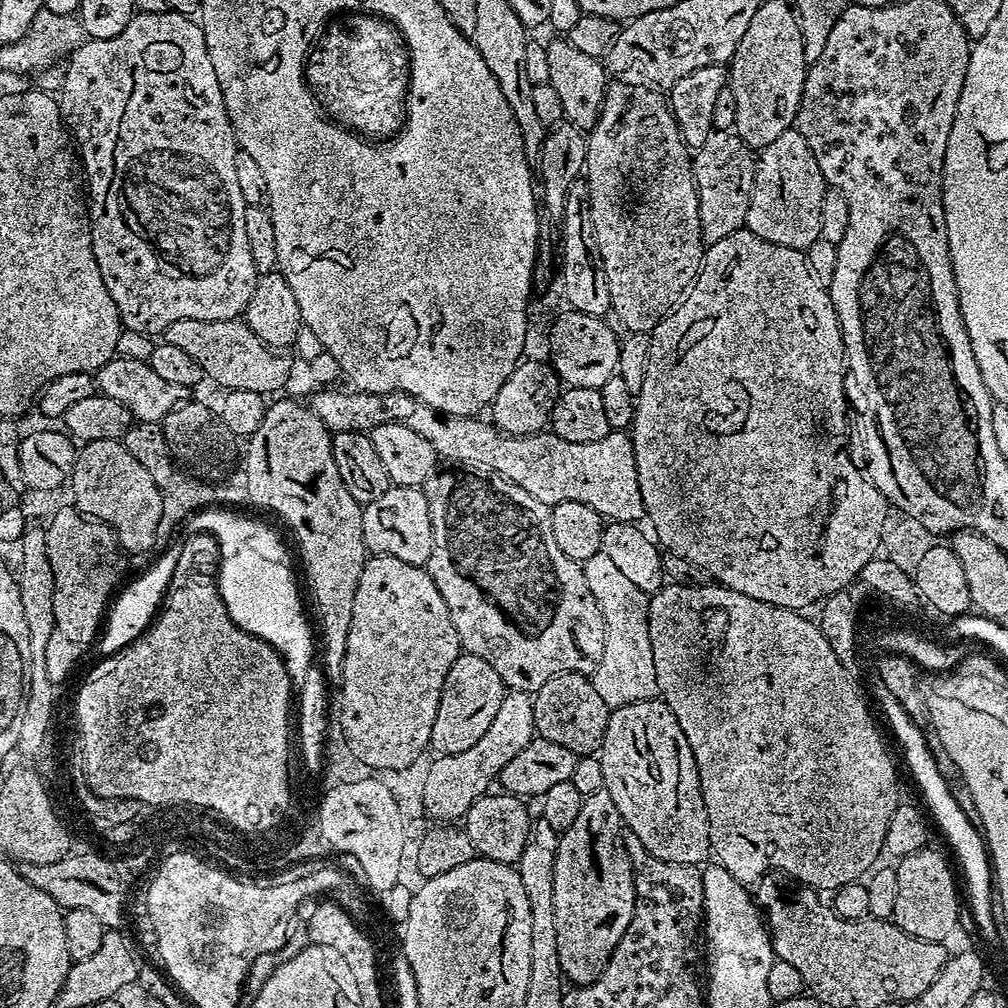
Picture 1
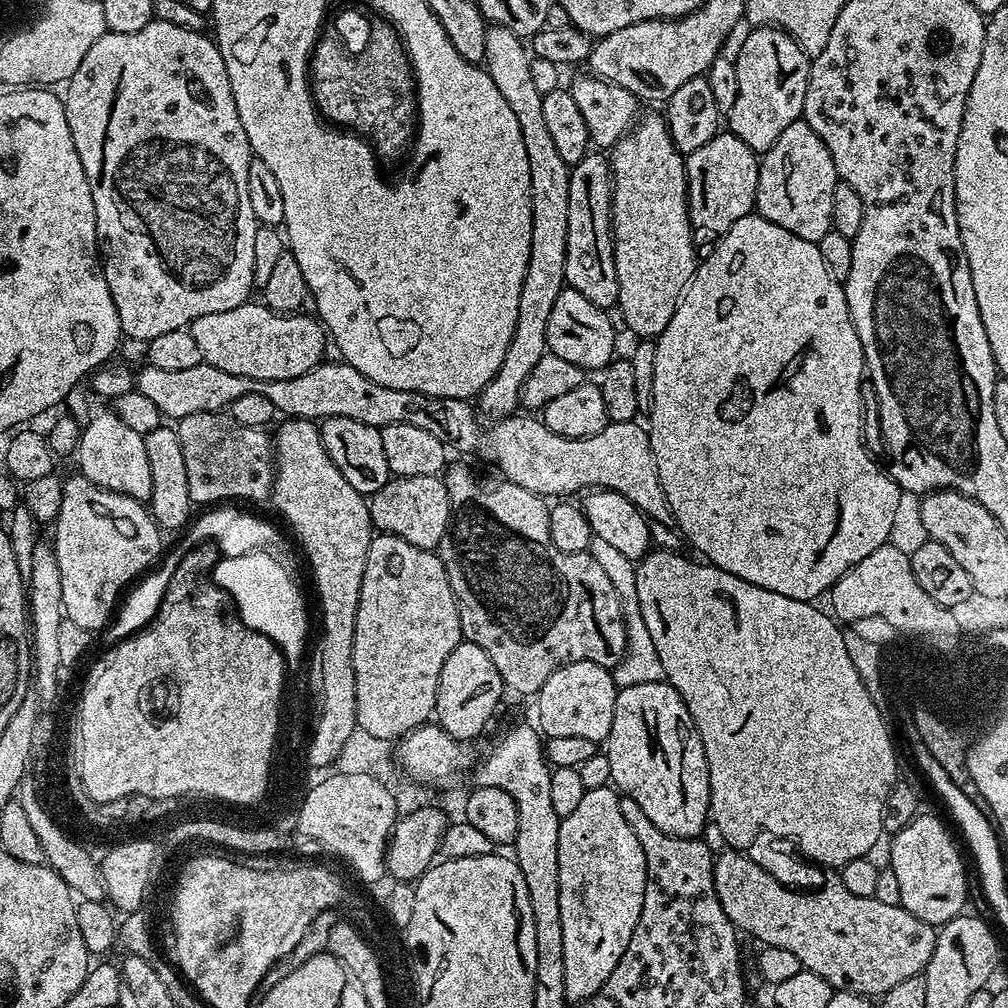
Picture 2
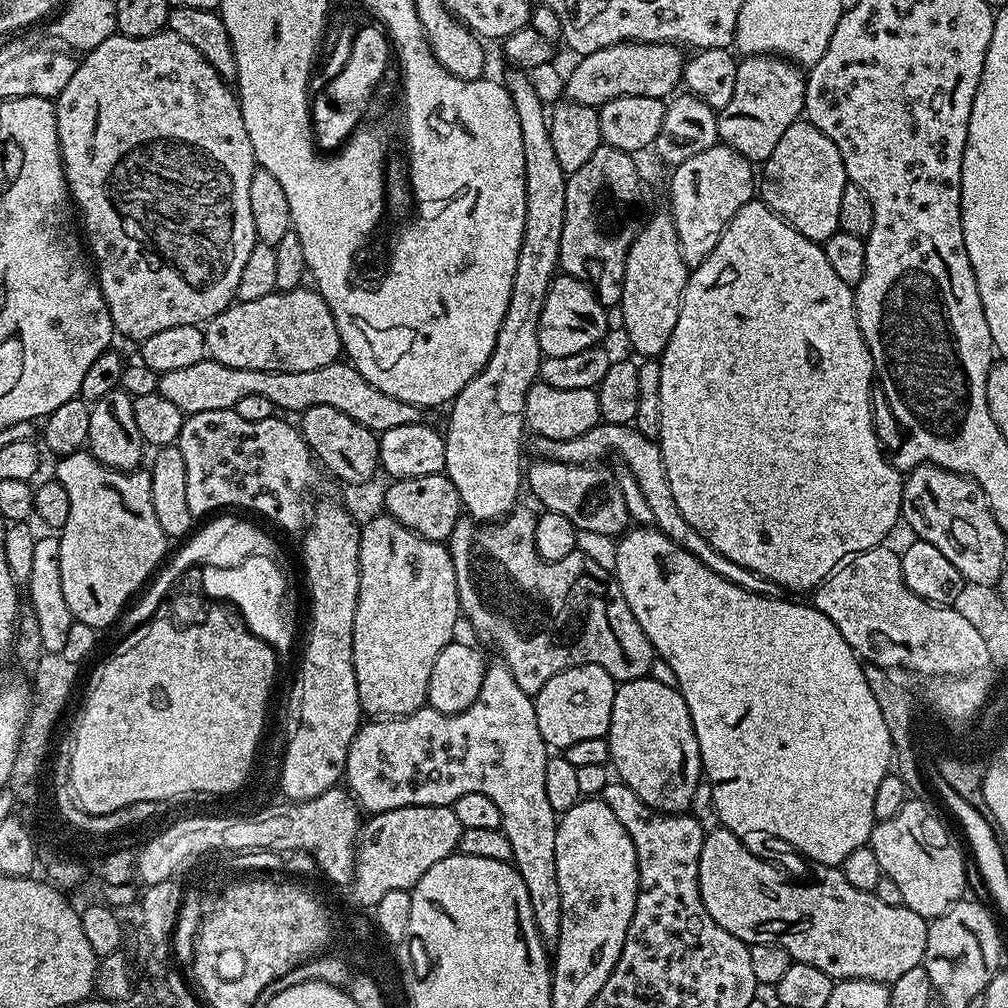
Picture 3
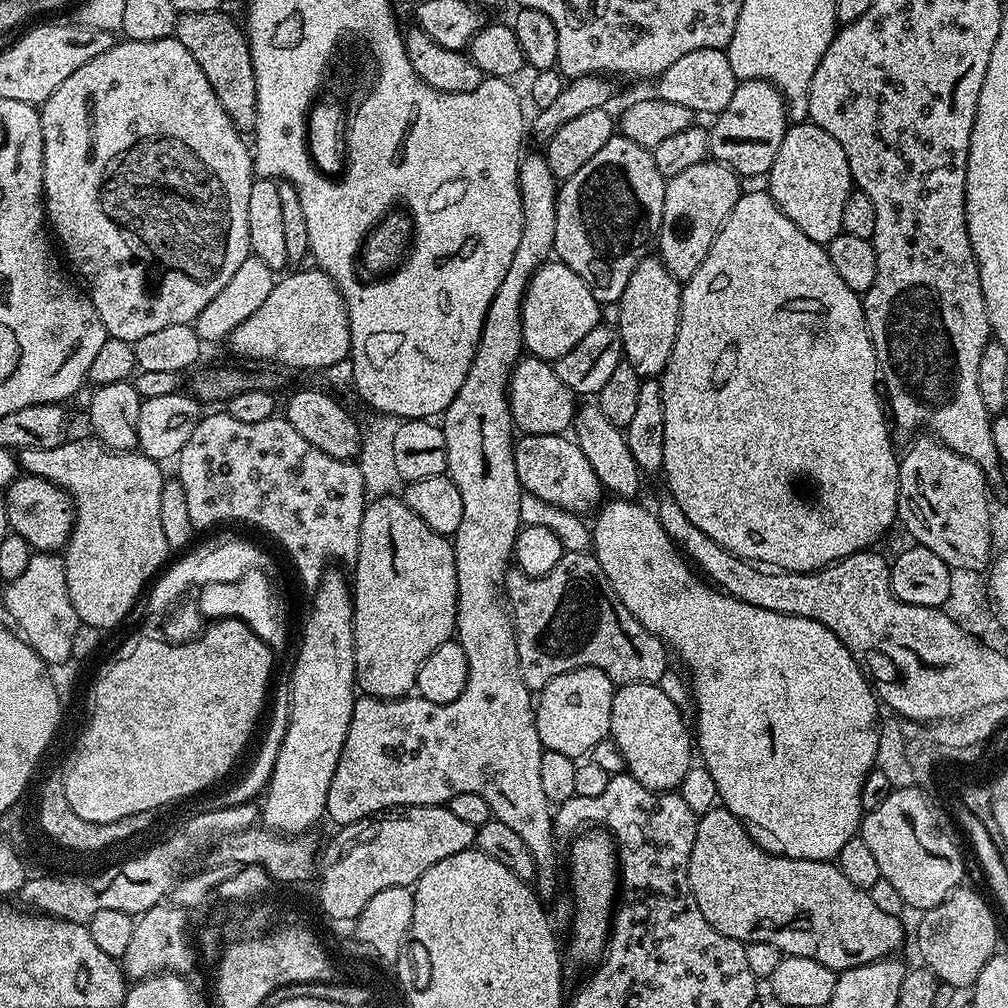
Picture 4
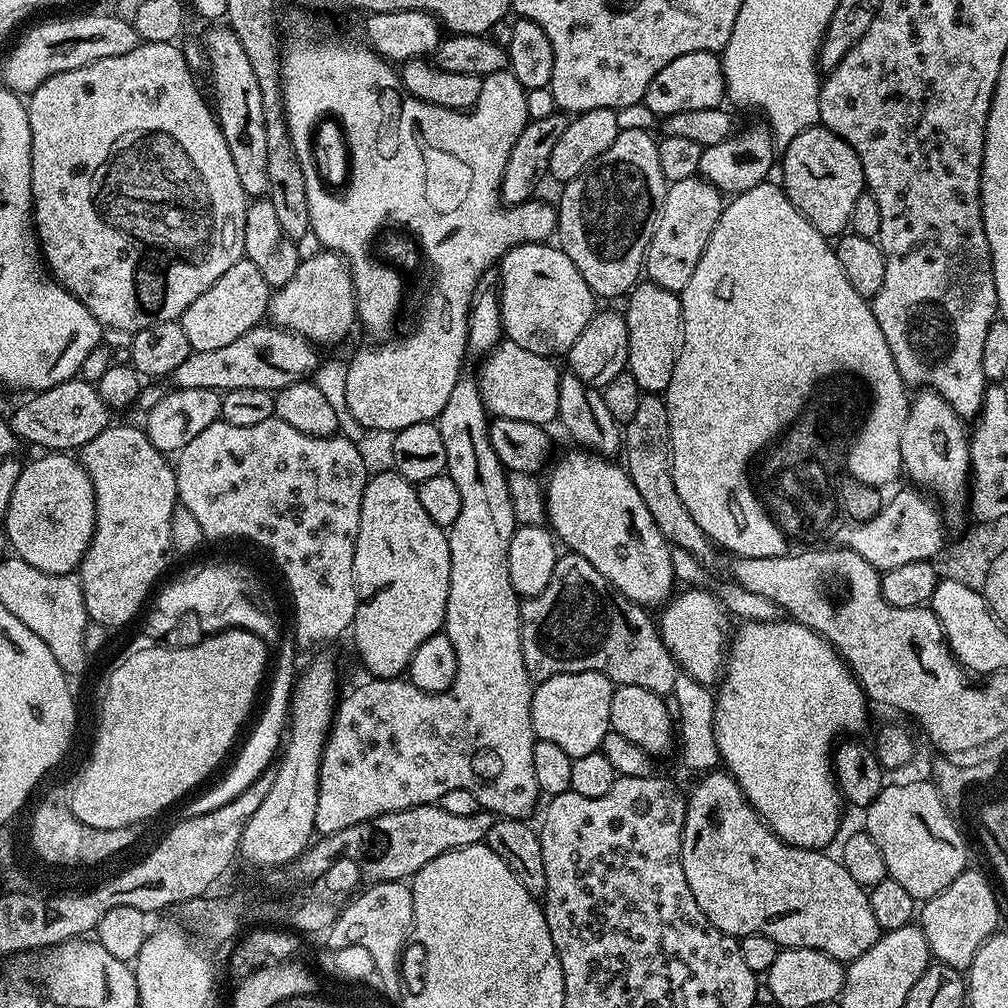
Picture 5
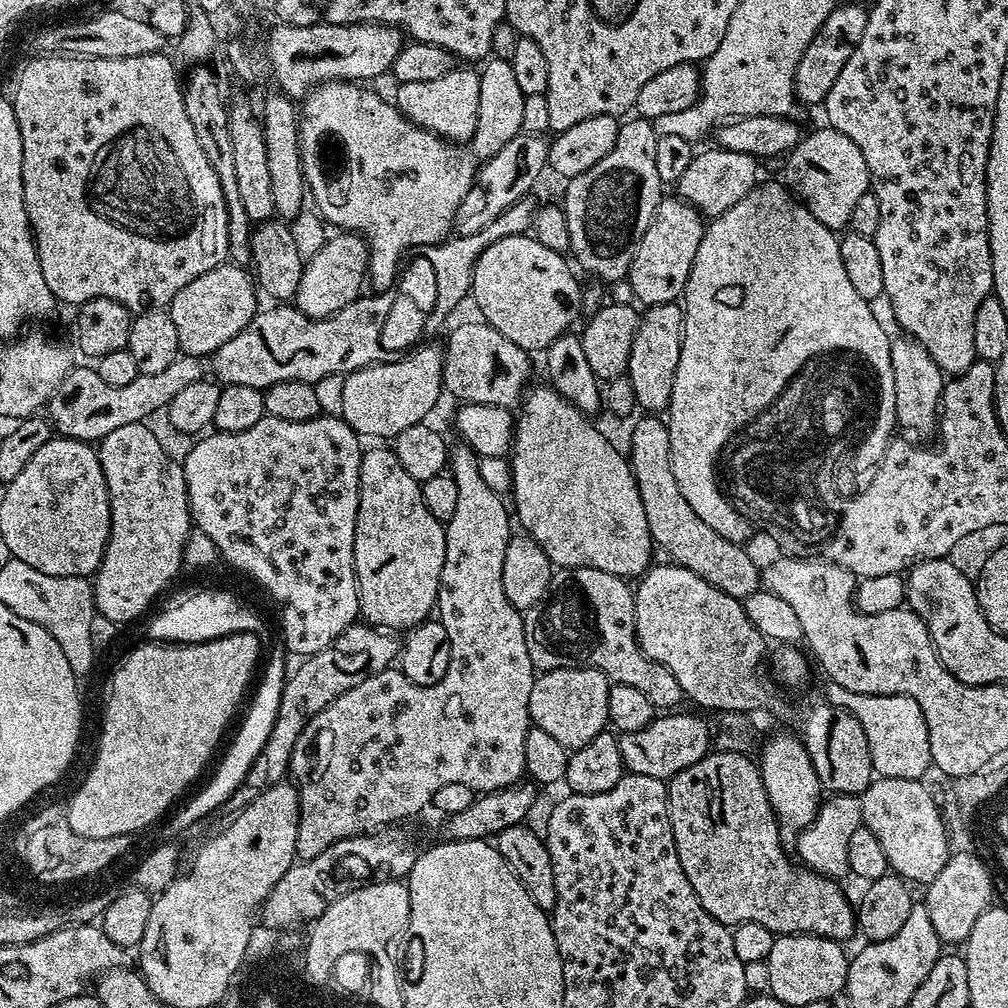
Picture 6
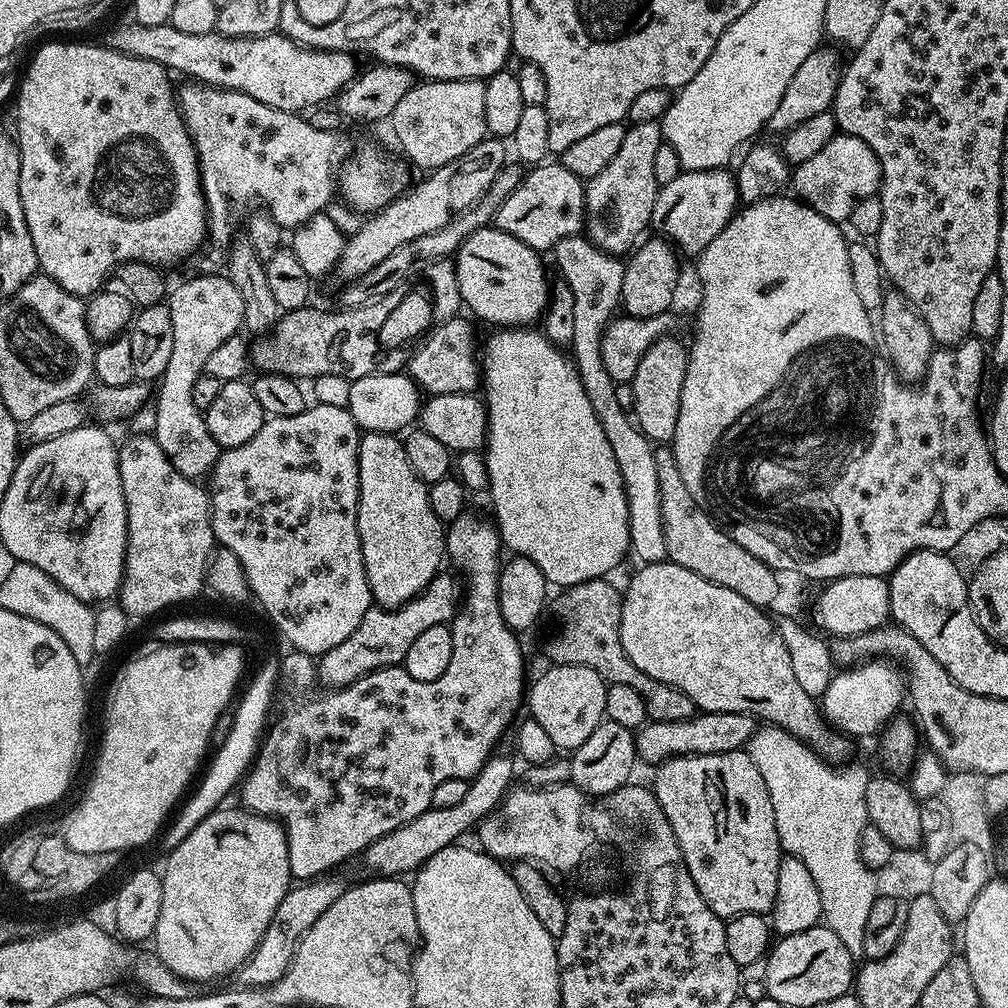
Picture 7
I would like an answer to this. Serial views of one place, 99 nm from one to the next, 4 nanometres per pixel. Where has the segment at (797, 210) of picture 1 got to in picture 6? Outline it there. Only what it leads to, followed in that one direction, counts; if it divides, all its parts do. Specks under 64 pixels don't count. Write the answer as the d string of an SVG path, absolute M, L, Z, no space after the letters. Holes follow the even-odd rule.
M821 126L809 136L808 133L801 135L800 143L787 153L787 160L783 179L792 195L808 207L810 214L814 214L822 226L833 230L847 229L858 198L870 191L866 158L862 158L862 150L858 150L858 146L854 146L846 134Z

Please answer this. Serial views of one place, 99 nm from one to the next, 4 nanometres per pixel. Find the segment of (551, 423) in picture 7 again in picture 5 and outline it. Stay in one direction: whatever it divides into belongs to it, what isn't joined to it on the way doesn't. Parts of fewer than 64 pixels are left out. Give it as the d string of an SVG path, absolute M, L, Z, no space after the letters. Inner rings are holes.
M573 451L557 462L548 484L546 480L547 527L567 551L586 558L627 600L641 606L663 605L678 584L668 539L654 526L646 502L642 502L634 482L619 463L589 451Z

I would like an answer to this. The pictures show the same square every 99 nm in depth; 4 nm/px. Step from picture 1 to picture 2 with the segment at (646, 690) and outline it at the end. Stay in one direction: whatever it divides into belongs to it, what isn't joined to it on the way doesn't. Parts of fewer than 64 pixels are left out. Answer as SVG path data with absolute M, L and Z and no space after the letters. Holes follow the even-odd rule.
M593 539L590 549L594 562L606 570L606 578L614 582L614 590L620 595L620 605L624 611L624 621L626 622L626 650L624 657L616 663L616 667L611 669L612 677L617 689L629 688L630 686L642 686L646 682L661 682L664 680L662 662L658 658L658 650L654 650L654 638L650 638L650 630L646 630L646 622L642 622L642 610L638 606L636 597L636 564L626 558L614 546L601 540Z

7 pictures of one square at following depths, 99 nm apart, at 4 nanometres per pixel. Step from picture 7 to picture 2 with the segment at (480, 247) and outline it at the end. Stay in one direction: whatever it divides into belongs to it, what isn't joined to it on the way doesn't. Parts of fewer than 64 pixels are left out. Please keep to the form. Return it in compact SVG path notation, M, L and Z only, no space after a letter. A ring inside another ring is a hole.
M564 287L558 298L554 298L550 322L546 322L547 351L558 358L566 358L566 362L574 362L574 366L579 368L603 370L617 355L616 328L608 316L611 315L605 309L594 306L590 298L582 298L578 290Z

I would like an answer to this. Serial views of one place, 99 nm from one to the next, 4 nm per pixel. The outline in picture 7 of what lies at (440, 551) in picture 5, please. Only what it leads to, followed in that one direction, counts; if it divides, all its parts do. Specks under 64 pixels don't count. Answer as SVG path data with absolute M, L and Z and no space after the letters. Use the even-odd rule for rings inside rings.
M364 432L360 437L358 454L358 534L362 558L373 601L382 608L397 608L413 600L441 571L440 563L446 560L446 528L430 510L428 485L410 470L403 439L390 432Z

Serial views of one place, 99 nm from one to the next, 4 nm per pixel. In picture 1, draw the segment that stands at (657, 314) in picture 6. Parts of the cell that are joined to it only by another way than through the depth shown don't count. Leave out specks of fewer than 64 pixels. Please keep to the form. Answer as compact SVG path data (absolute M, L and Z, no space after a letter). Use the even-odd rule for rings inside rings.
M609 83L608 91L604 93L604 101L600 107L596 124L586 136L588 153L584 159L584 167L586 169L586 179L590 186L590 218L594 222L594 238L598 238L598 250L602 254L602 266L606 270L606 282L610 282L611 311L616 312L617 318L625 324L625 329L633 332L648 332L655 328L657 322L668 315L684 299L685 292L692 287L696 273L700 270L706 245L704 235L700 229L700 207L698 206L696 176L692 173L693 153L684 143L684 138L680 133L680 123L672 113L665 93L655 87L640 84Z

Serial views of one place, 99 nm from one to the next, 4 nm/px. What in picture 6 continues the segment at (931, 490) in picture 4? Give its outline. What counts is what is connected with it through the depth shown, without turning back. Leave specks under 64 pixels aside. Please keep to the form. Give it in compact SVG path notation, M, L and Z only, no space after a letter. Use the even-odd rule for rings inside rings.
M903 334L897 335L892 341L890 362L894 370L894 406L899 427L904 432L908 431L909 437L917 436L920 439L917 441L931 441L938 432L940 399L944 393L946 374L918 341Z

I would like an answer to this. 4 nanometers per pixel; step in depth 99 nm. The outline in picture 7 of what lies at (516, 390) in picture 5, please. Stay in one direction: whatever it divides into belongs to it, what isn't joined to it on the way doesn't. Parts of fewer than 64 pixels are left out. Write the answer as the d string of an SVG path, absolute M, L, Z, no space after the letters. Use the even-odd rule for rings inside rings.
M464 318L447 320L445 324L436 324L423 337L420 349L416 353L407 357L406 372L412 377L412 381L421 393L428 396L437 396L438 394L458 394L459 392L475 393L478 388L478 364L472 361L472 340L468 337L468 324Z

